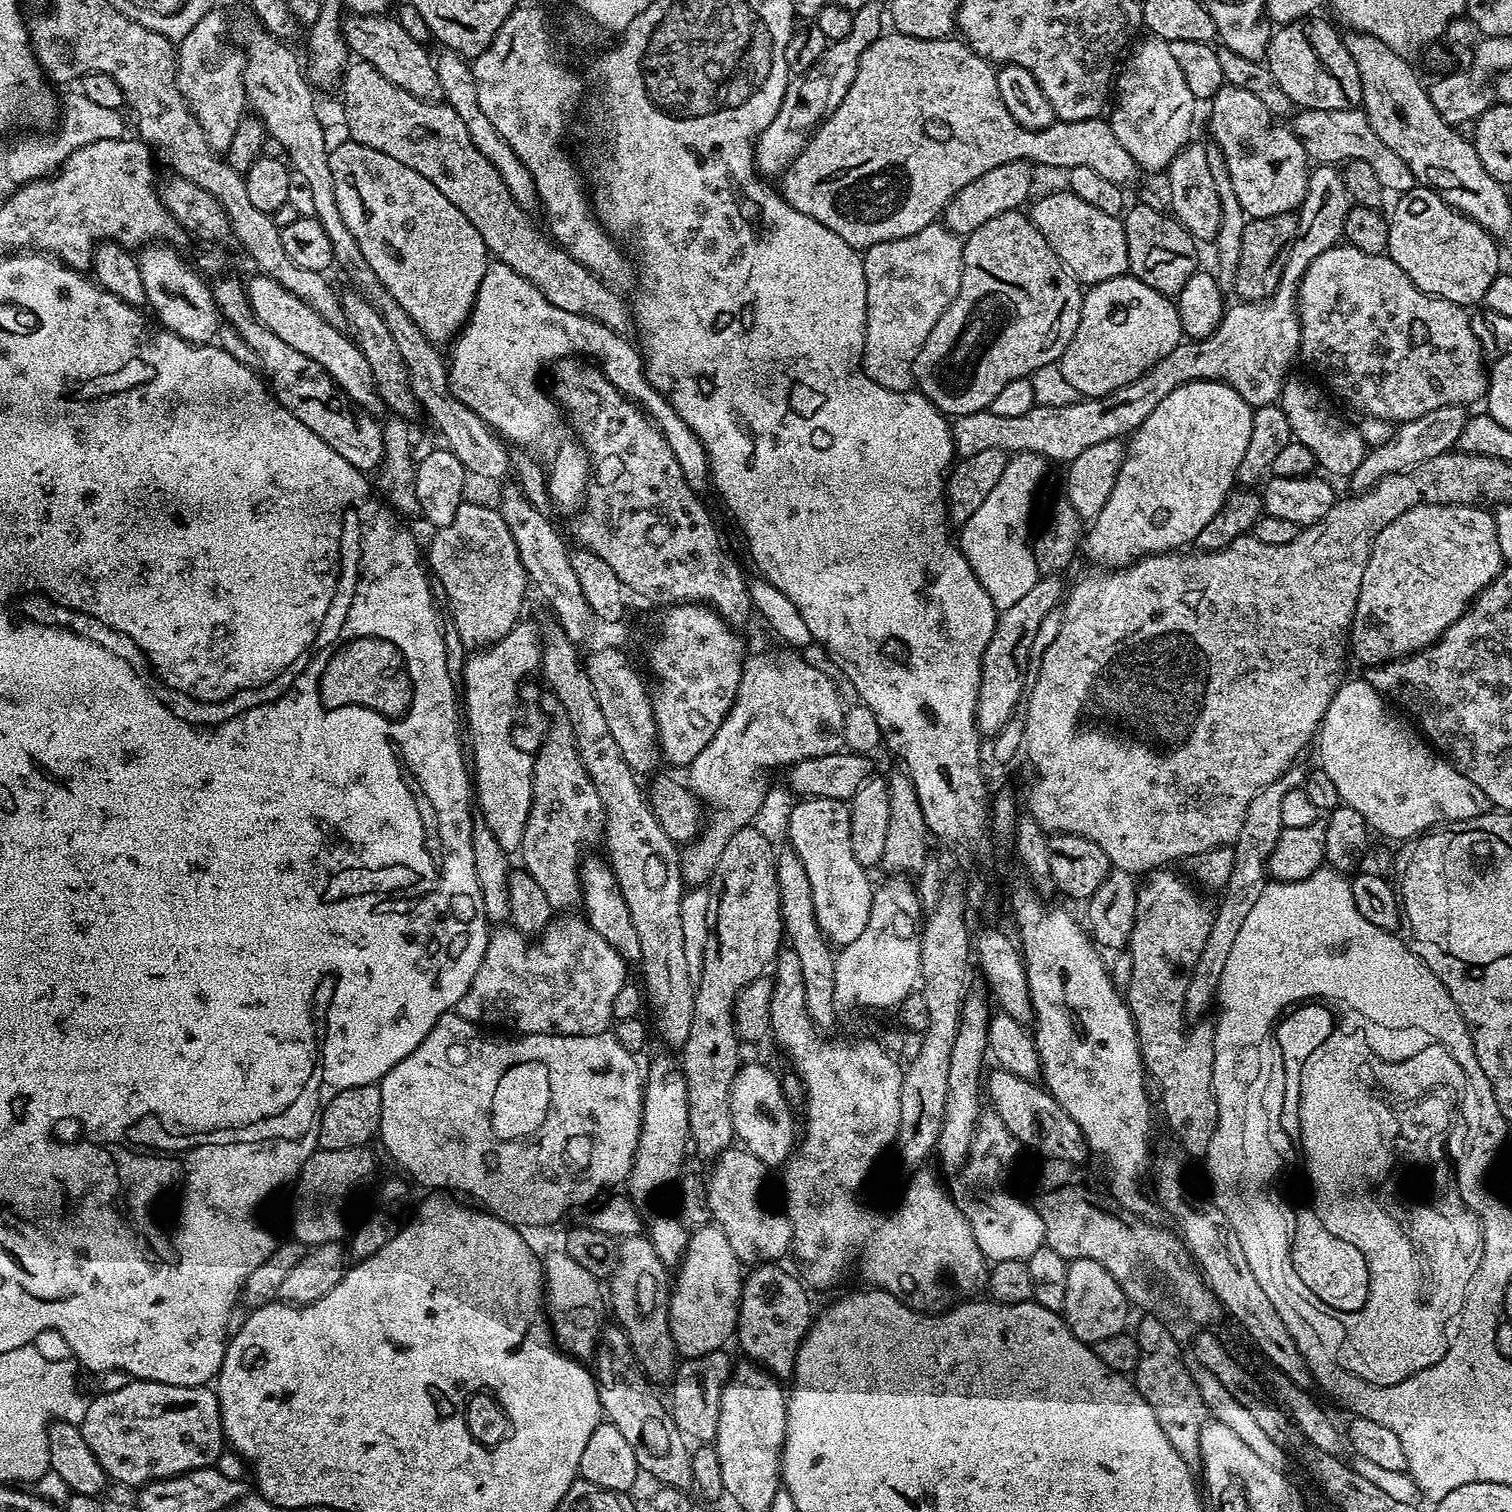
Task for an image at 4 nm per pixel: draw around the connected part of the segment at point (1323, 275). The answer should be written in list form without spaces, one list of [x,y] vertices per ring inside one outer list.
[[[1337,246],[1318,254],[1310,262],[1310,266],[1305,270],[1304,277],[1300,280],[1300,291],[1298,293],[1298,315],[1300,317],[1300,350],[1299,359],[1305,360],[1318,375],[1324,379],[1323,387],[1329,393],[1333,392],[1340,400],[1345,400],[1352,408],[1357,408],[1360,414],[1365,417],[1376,417],[1391,422],[1403,422],[1422,418],[1422,414],[1430,414],[1430,410],[1438,410],[1447,404],[1458,404],[1469,406],[1475,400],[1478,402],[1485,399],[1488,390],[1489,373],[1484,370],[1485,357],[1480,351],[1480,343],[1472,329],[1472,321],[1469,313],[1461,305],[1451,304],[1437,296],[1426,296],[1414,282],[1404,273],[1398,265],[1392,261],[1391,256],[1375,256],[1374,254],[1362,254],[1362,250],[1349,248],[1347,246]]]

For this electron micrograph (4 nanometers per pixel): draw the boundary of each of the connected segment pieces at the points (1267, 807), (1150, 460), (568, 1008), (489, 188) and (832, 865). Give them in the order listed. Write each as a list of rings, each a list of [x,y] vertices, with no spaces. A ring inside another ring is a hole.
[[[1295,764],[1283,773],[1273,783],[1270,783],[1251,800],[1247,807],[1245,821],[1239,830],[1239,836],[1232,845],[1234,856],[1233,869],[1227,885],[1222,890],[1223,898],[1220,906],[1215,909],[1210,934],[1207,935],[1206,945],[1195,964],[1191,978],[1188,980],[1186,998],[1184,999],[1185,1017],[1192,1022],[1199,1021],[1209,1002],[1215,997],[1225,969],[1230,949],[1234,946],[1235,935],[1243,925],[1243,919],[1250,914],[1251,907],[1258,902],[1268,884],[1267,862],[1270,854],[1277,845],[1283,828],[1280,820],[1282,800],[1292,789],[1302,788],[1307,771],[1300,764]]]
[[[1199,380],[1178,386],[1178,390],[1170,390],[1170,394],[1166,394],[1166,398],[1162,398],[1162,402],[1158,402],[1158,406],[1154,406],[1150,416],[1140,424],[1135,432],[1131,433],[1130,439],[1127,441],[1124,461],[1120,464],[1120,473],[1114,482],[1114,490],[1110,490],[1106,504],[1102,506],[1096,519],[1091,521],[1086,532],[1086,539],[1082,544],[1083,551],[1085,553],[1088,551],[1089,558],[1096,564],[1104,564],[1100,566],[1127,566],[1142,556],[1172,554],[1183,549],[1180,548],[1183,544],[1191,545],[1196,536],[1202,534],[1202,526],[1206,526],[1206,522],[1210,522],[1210,518],[1214,518],[1214,514],[1218,514],[1220,507],[1228,500],[1229,492],[1233,491],[1234,485],[1237,483],[1236,471],[1250,443],[1253,411],[1253,405],[1247,404],[1230,385],[1223,384],[1221,380]]]
[[[579,915],[577,916],[572,916],[566,921],[557,919],[555,922],[550,923],[539,937],[539,940],[541,939],[540,944],[532,944],[536,942],[530,942],[529,937],[525,936],[517,928],[511,926],[493,927],[488,938],[486,954],[478,966],[478,974],[474,974],[466,994],[456,1003],[454,1012],[474,1025],[497,1024],[500,1028],[513,1028],[512,1032],[516,1034],[584,1036],[598,1035],[600,1032],[609,1031],[614,1024],[612,1018],[614,1014],[614,998],[618,998],[618,990],[622,990],[622,986],[629,979],[629,965],[616,953],[614,946],[610,946],[610,942],[606,942],[606,938],[602,938],[602,934],[594,931],[587,919],[581,918]]]
[[[363,62],[349,63],[344,69],[343,88],[344,124],[349,132],[347,135],[362,146],[390,155],[395,161],[402,162],[402,165],[416,170],[423,178],[432,182],[454,206],[458,206],[459,210],[466,214],[466,218],[481,234],[489,253],[499,263],[510,266],[510,270],[526,277],[551,304],[556,304],[567,311],[593,316],[618,333],[627,333],[627,328],[633,327],[633,313],[629,305],[628,308],[624,305],[623,298],[618,293],[611,292],[608,289],[611,287],[605,281],[601,280],[596,273],[582,267],[569,252],[565,252],[559,246],[554,247],[553,241],[545,233],[544,237],[536,229],[535,222],[528,217],[531,215],[521,208],[518,202],[514,202],[510,190],[506,190],[506,182],[502,182],[498,170],[494,170],[494,166],[485,158],[482,150],[474,146],[470,130],[466,130],[466,122],[458,118],[458,114],[451,106],[443,102],[425,102],[414,98],[414,94],[402,90],[402,86],[394,86],[390,78],[382,78],[382,74],[374,70],[374,66]]]
[[[804,798],[793,803],[789,815],[786,840],[795,852],[802,866],[805,867],[809,884],[813,890],[814,910],[824,935],[829,941],[837,940],[837,945],[843,946],[854,942],[866,928],[870,918],[871,900],[874,889],[873,882],[868,881],[869,873],[854,858],[852,849],[852,813],[849,805],[843,800],[821,800],[819,798]]]

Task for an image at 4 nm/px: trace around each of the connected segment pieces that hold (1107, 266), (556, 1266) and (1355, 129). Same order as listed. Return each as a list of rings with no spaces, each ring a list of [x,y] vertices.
[[[1061,190],[1044,196],[1030,211],[1030,219],[1035,228],[1046,238],[1057,258],[1065,268],[1080,281],[1091,286],[1118,278],[1128,272],[1128,251],[1123,223],[1110,214],[1082,202],[1074,193]]]
[[[557,1250],[548,1257],[543,1257],[542,1267],[546,1281],[546,1316],[555,1339],[569,1353],[580,1354],[576,1352],[590,1351],[592,1339],[595,1336],[597,1339],[598,1336],[596,1323],[599,1322],[604,1308],[606,1312],[605,1297],[604,1300],[600,1297],[601,1285],[596,1277],[591,1276],[582,1266],[578,1266],[578,1262],[574,1262],[574,1258],[570,1258],[563,1250]]]
[[[1305,108],[1297,111],[1291,120],[1292,133],[1302,142],[1309,161],[1319,162],[1324,166],[1336,166],[1339,165],[1339,160],[1342,160],[1341,162],[1361,160],[1368,162],[1374,168],[1374,173],[1377,174],[1378,180],[1384,188],[1403,194],[1417,187],[1410,166],[1406,166],[1406,162],[1402,162],[1402,158],[1398,158],[1398,154],[1394,154],[1394,150],[1390,150],[1390,146],[1386,146],[1382,142],[1382,138],[1378,138],[1378,134],[1374,134],[1363,111],[1332,110],[1327,112],[1326,110]]]

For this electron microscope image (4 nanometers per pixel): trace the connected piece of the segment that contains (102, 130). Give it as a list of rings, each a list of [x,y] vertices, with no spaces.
[[[74,94],[66,104],[60,122],[60,132],[53,146],[43,146],[40,142],[32,143],[28,138],[20,139],[10,149],[4,162],[4,172],[7,178],[19,186],[31,180],[37,180],[49,175],[48,170],[55,169],[54,162],[63,163],[74,149],[96,141],[116,140],[123,137],[124,122],[117,111],[103,109],[85,96]]]

